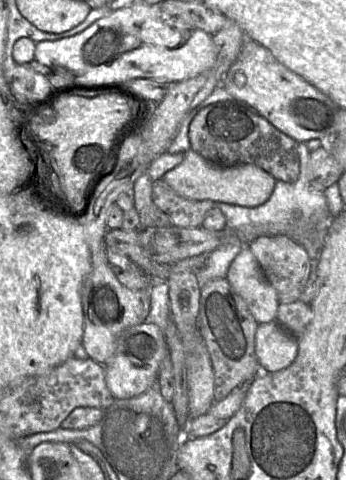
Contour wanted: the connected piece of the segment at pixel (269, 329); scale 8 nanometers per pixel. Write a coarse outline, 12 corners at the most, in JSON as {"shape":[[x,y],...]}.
{"shape":[[276,320],[258,323],[255,353],[273,372],[293,363],[298,341]]}

